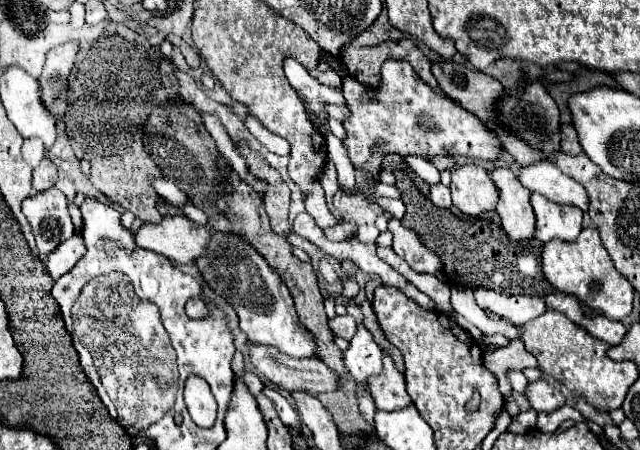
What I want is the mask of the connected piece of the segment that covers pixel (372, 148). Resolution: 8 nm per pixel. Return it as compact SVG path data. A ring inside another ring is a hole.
M385 61L381 75L381 89L369 89L357 79L351 79L349 75L345 77L345 101L351 109L351 117L343 123L349 135L343 143L349 149L351 163L355 167L363 167L369 181L375 181L383 155L387 153L423 157L465 155L485 161L491 161L499 155L501 143L489 135L481 121L445 95L431 91L407 61ZM363 95L375 97L375 103L359 105L359 97Z

